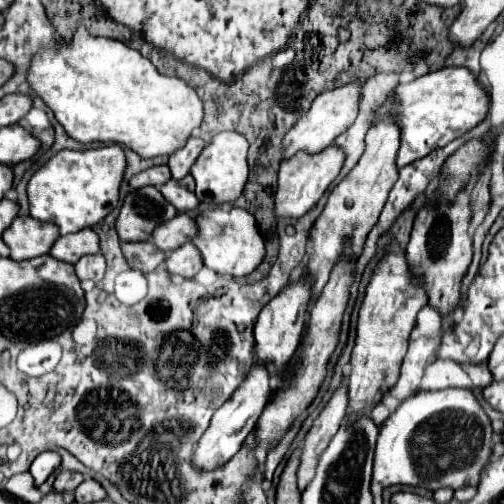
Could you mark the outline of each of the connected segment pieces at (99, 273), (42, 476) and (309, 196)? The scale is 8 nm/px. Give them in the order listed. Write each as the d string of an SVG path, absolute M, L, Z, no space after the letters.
M93 254L93 256L83 256L75 264L75 272L79 280L93 280L99 282L105 276L105 258L103 254Z
M43 452L33 460L29 472L35 478L35 484L41 486L53 472L59 470L59 466L61 466L61 456L57 452Z
M329 146L319 154L297 152L297 156L291 156L289 160L281 162L279 186L275 194L275 214L279 218L287 218L287 216L299 218L307 214L319 202L319 198L329 188L329 184L337 178L339 170L343 168L343 162L345 162L345 152L339 146Z

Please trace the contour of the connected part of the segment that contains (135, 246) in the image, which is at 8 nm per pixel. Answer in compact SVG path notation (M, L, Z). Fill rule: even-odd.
M123 242L121 248L129 266L139 272L153 272L165 260L165 254L153 242Z

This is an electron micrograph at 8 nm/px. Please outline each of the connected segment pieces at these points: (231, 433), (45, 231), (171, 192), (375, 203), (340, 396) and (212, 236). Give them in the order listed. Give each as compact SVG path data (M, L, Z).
M257 364L251 366L249 374L245 376L245 380L241 382L241 386L231 394L231 398L213 414L211 418L211 426L207 428L207 432L203 434L203 438L199 440L195 454L193 454L193 462L197 468L201 470L213 470L217 466L223 466L245 442L247 434L255 428L269 396L271 396L271 376L269 372L265 372L265 368L257 368Z
M17 216L3 232L3 240L11 248L13 260L29 260L47 254L59 236L57 226L39 222L31 216Z
M187 176L185 180L169 180L159 190L165 196L165 200L169 200L169 204L177 208L177 212L189 212L199 206L199 200L193 192L191 176Z
M381 120L381 124L373 124L365 136L365 152L359 158L357 166L331 190L325 210L311 230L311 240L315 244L315 252L307 262L307 270L315 278L311 302L317 300L323 286L327 284L329 274L343 252L343 238L349 238L355 254L361 254L365 238L369 230L377 224L379 214L387 202L389 190L399 178L399 168L395 164L399 140L401 132L397 132L397 124L393 124L393 120Z
M341 386L333 394L333 398L327 402L327 406L323 408L323 412L319 414L319 418L313 422L311 430L305 436L305 444L301 450L301 462L299 462L299 470L297 470L299 492L303 492L309 484L309 480L313 480L313 472L317 468L317 456L321 456L321 452L325 450L325 444L329 444L331 436L337 434L337 428L341 428L345 410L347 410L347 388Z
M215 208L201 212L197 216L199 236L193 240L193 244L199 248L203 262L207 268L215 270L217 274L227 276L249 276L265 258L265 238L257 226L257 220L253 214L241 208Z

